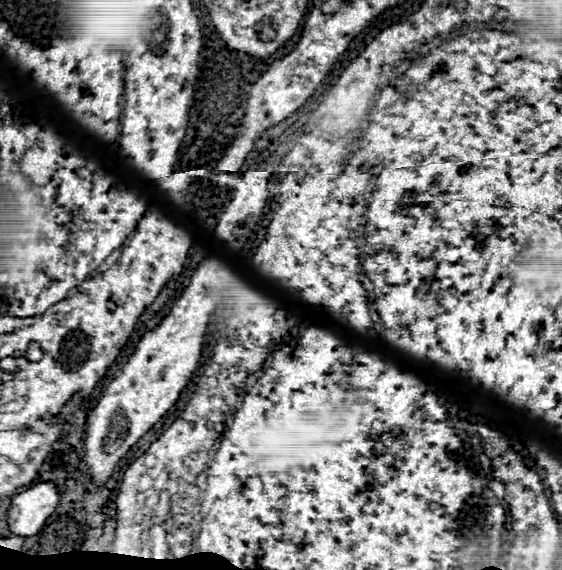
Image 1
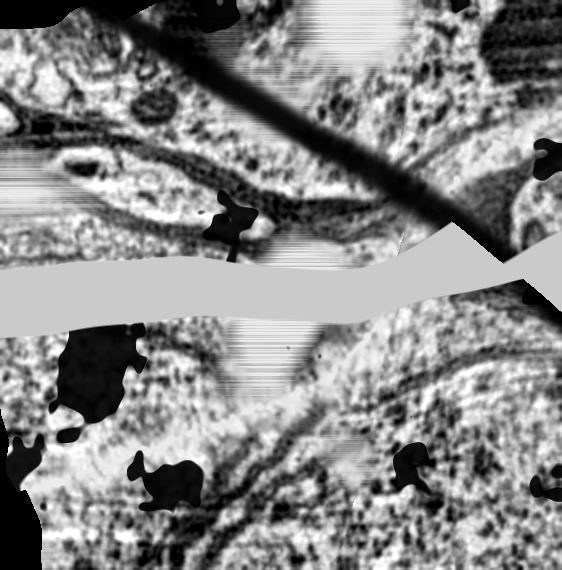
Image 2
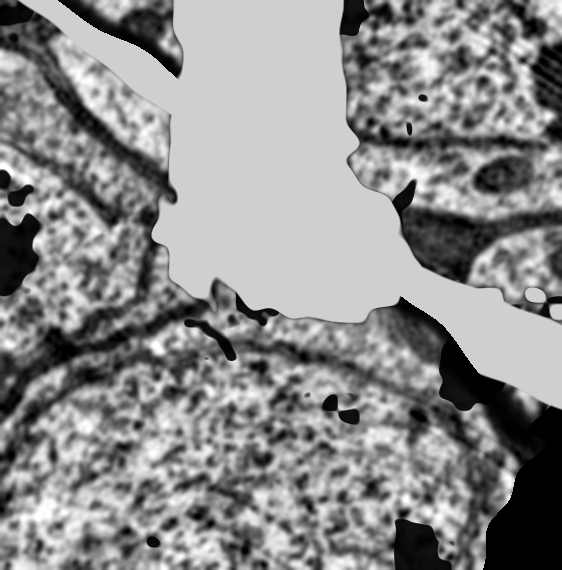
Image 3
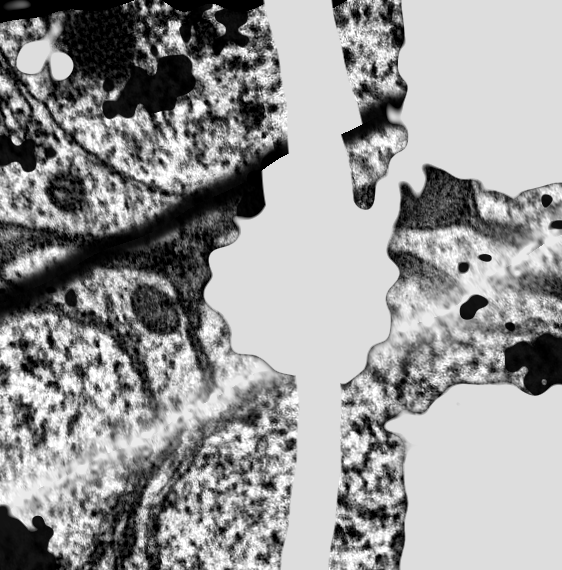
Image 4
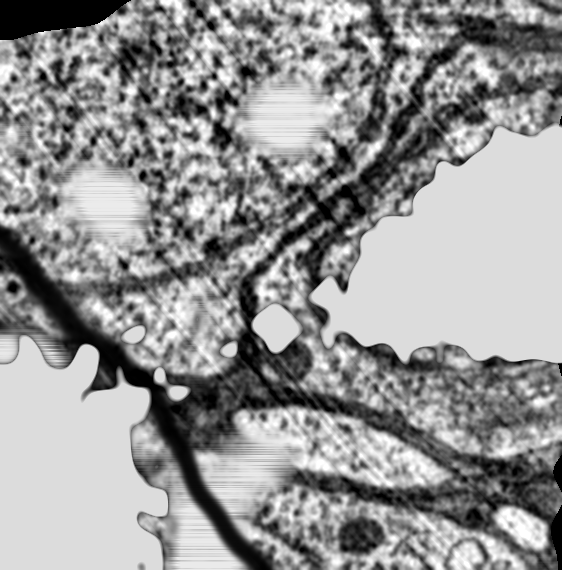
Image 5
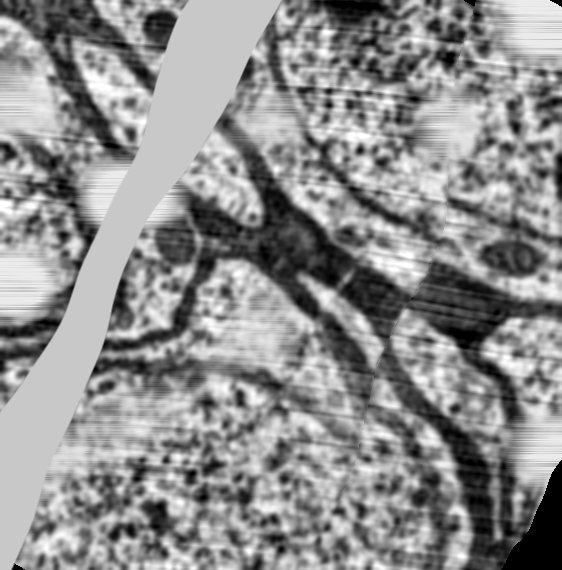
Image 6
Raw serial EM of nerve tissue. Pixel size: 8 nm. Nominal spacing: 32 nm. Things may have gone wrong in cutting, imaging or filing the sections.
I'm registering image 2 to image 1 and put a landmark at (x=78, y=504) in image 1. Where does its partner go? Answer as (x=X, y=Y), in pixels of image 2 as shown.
(x=2, y=154)

